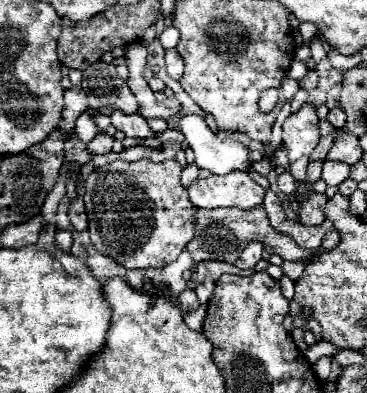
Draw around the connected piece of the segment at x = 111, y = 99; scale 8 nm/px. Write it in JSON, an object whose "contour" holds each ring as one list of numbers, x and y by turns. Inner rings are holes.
{"contour":[[96,62,82,72,82,90,88,96,90,108,98,114,110,116,114,110,126,114,138,112,136,96,130,92,128,84,118,78,114,64]]}

